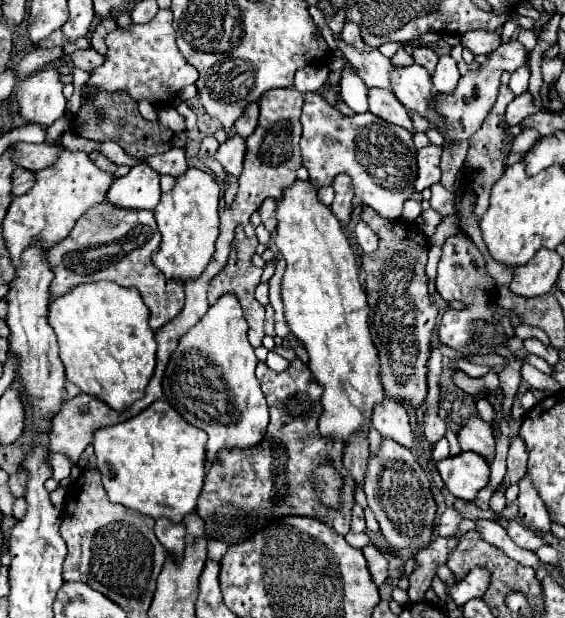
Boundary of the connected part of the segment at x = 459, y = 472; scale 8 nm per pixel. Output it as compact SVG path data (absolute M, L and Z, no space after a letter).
M473 451L439 461L437 471L449 493L465 501L473 501L489 481L489 463Z

